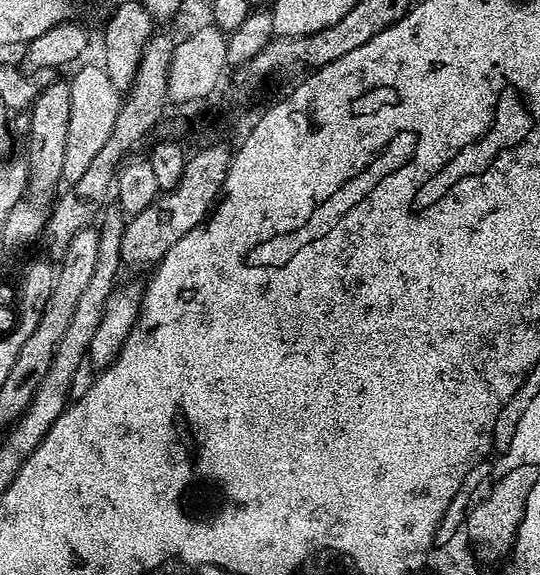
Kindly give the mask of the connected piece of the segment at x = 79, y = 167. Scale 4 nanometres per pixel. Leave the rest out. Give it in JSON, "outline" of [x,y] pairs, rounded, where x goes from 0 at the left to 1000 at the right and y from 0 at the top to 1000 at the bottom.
{"outline":[[[181,110],[161,111],[139,134],[128,139],[135,186],[128,191],[128,235],[120,245],[120,283],[115,318],[128,323],[143,317],[143,310],[157,304],[157,296],[172,282],[172,273],[187,263],[187,254],[202,247],[202,233],[209,226],[209,210],[217,207],[224,179],[224,162],[209,143],[202,143],[202,129]]]}

